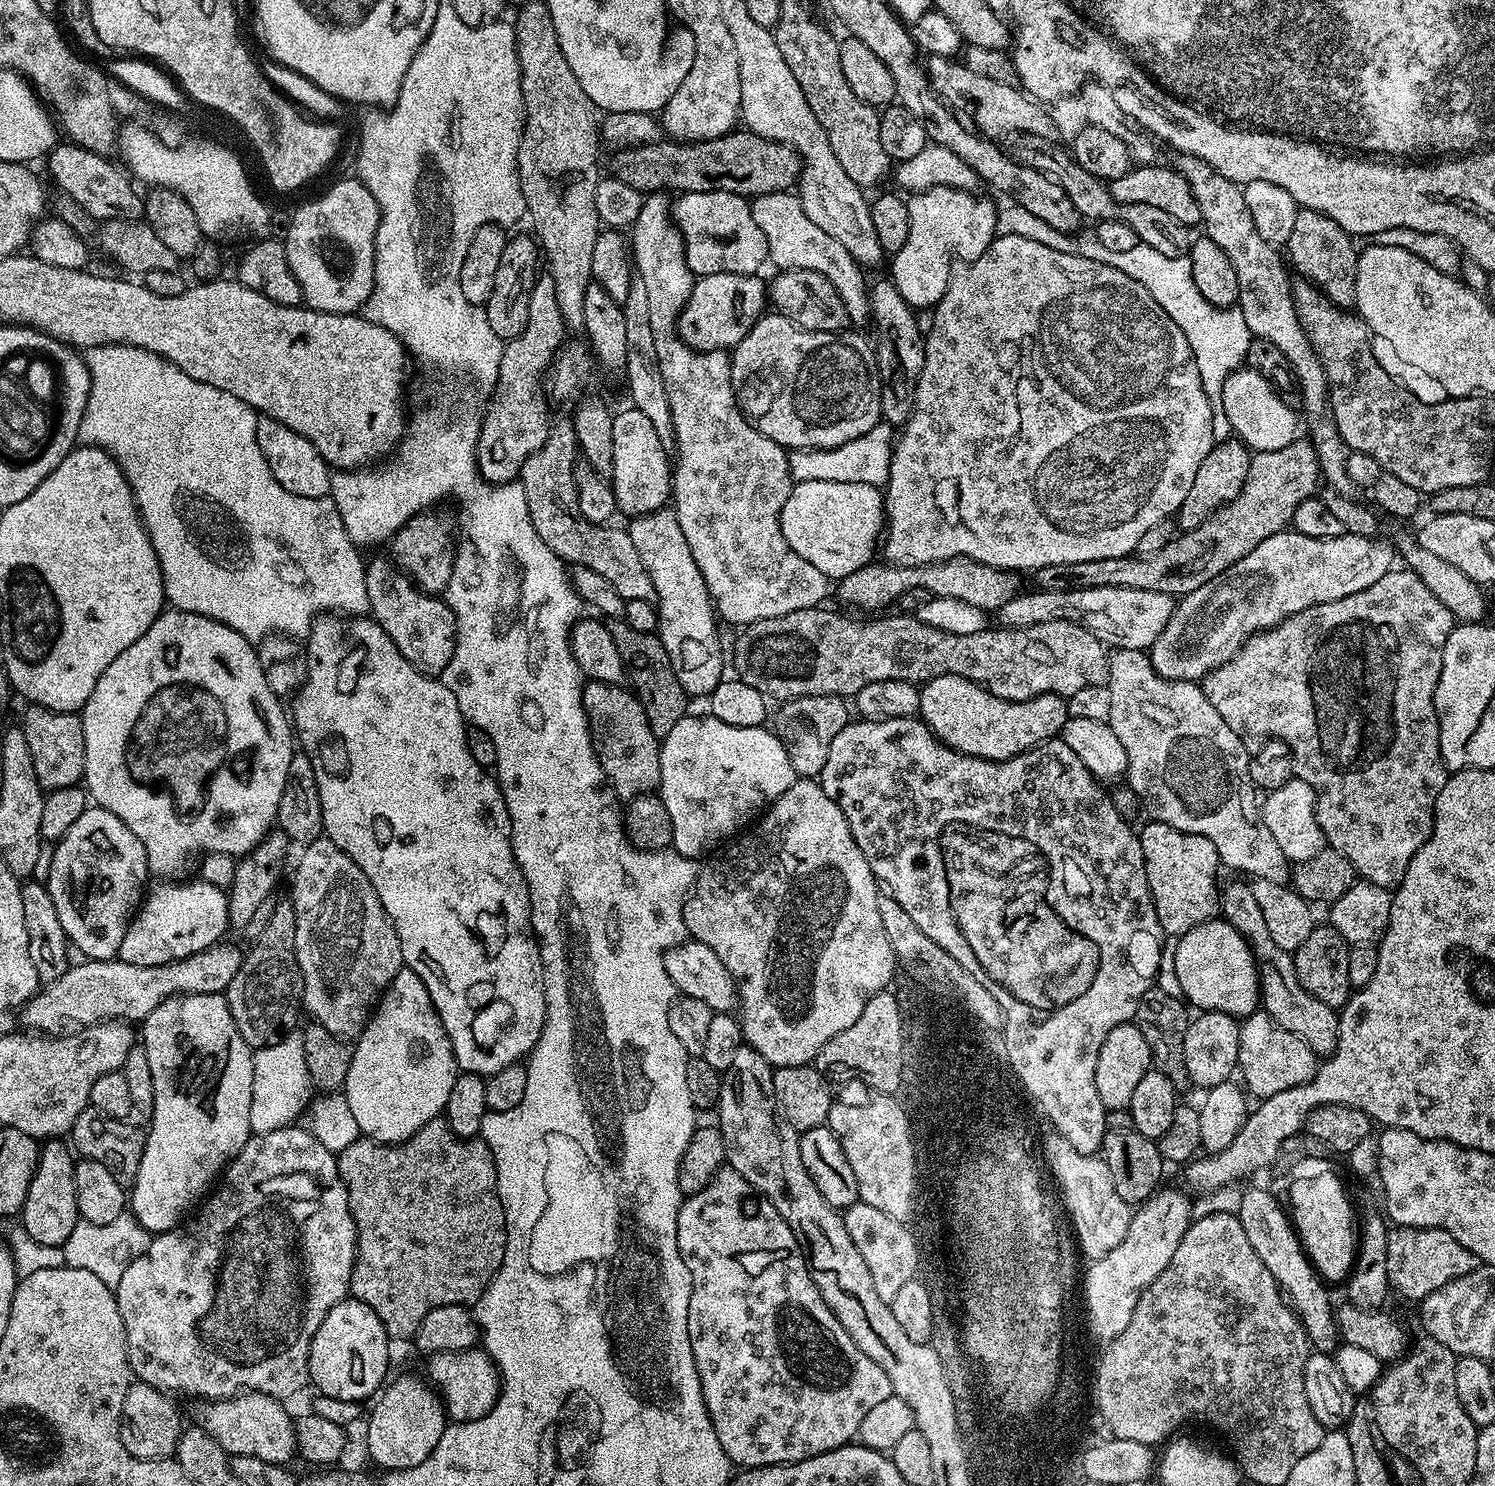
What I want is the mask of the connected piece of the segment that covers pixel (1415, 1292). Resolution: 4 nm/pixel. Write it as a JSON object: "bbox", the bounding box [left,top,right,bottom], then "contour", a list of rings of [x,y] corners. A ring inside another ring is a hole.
{"bbox":[1386,1227,1478,1300],"contour":[[[1393,1227],[1386,1242],[1386,1274],[1388,1286],[1393,1293],[1405,1296],[1408,1300],[1425,1300],[1434,1290],[1470,1274],[1478,1266],[1477,1258],[1458,1242],[1446,1230],[1437,1228],[1402,1228]]]}

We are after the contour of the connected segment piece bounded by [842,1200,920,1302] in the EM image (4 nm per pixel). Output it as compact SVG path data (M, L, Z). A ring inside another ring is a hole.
M861 1200L843 1209L842 1215L846 1230L850 1230L850 1238L854 1238L854 1246L858 1246L858 1251L870 1269L870 1278L874 1278L879 1296L891 1302L905 1282L917 1279L920 1260L917 1233L912 1228L908 1229L909 1225L905 1221L890 1218L890 1214Z

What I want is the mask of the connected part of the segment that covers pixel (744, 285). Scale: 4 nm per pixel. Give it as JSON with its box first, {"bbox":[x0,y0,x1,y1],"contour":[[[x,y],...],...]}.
{"bbox":[678,274,769,352],"contour":[[[710,274],[699,277],[693,283],[692,293],[680,315],[678,331],[681,340],[689,344],[696,352],[723,352],[731,350],[750,334],[752,327],[760,317],[765,315],[769,303],[768,290],[765,281],[760,281],[759,275],[743,276],[742,274]]]}

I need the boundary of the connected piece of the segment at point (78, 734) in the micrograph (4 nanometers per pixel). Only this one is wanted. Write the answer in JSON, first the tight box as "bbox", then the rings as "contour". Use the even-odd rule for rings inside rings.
{"bbox":[22,703,86,793],"contour":[[[29,703],[24,712],[22,727],[26,734],[26,742],[30,746],[30,755],[34,758],[34,774],[38,774],[38,782],[45,793],[62,790],[66,786],[77,786],[83,781],[86,766],[86,750],[84,749],[84,735],[82,722],[75,712],[59,712],[50,710],[41,704]]]}

